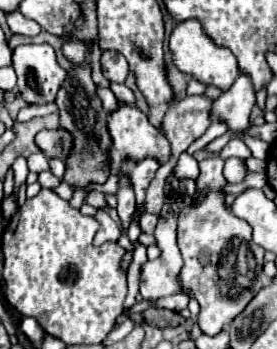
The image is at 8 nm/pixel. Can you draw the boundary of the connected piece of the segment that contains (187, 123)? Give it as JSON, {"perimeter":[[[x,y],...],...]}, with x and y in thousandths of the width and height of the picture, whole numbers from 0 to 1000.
{"perimeter":[[[740,272],[668,278],[610,301],[581,370],[610,370],[610,410],[632,450],[646,450],[704,398],[718,398],[762,358],[762,289]]]}

